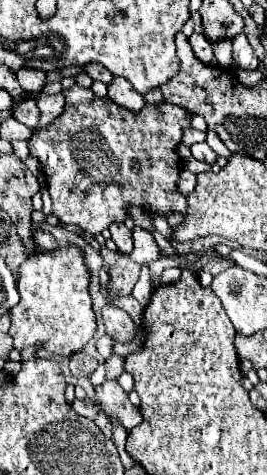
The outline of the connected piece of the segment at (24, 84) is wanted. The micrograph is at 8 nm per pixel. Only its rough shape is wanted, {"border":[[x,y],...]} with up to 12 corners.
{"border":[[22,69],[16,79],[26,93],[40,93],[46,73]]}

